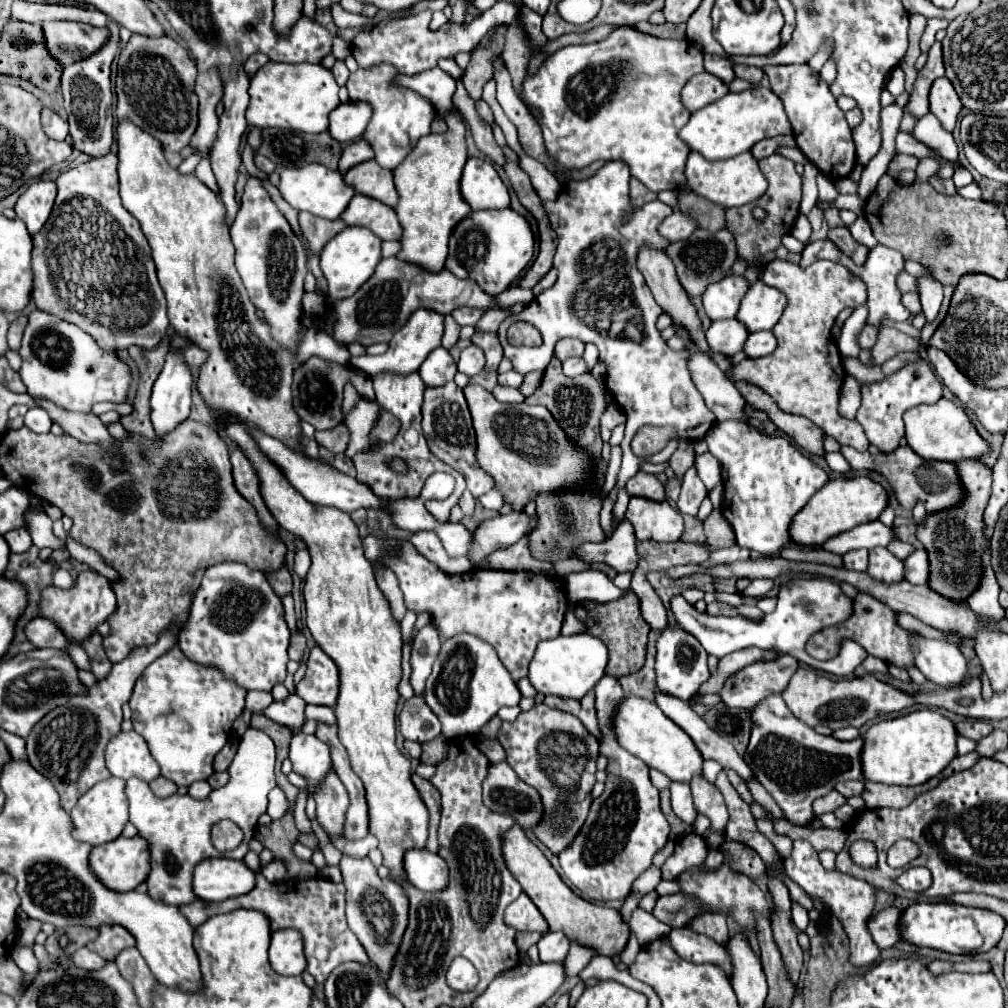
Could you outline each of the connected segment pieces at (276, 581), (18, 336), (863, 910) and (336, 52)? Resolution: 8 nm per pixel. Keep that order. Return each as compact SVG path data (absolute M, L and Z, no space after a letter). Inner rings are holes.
M282 566L280 570L268 574L268 582L270 582L272 590L274 590L280 598L284 598L286 594L292 592L292 576L290 576L290 572L288 572L286 566Z
M20 314L20 316L10 324L10 328L8 328L8 346L10 346L10 350L18 350L18 348L20 348L26 322L28 322L28 318Z
M808 840L792 842L792 852L784 860L784 868L786 868L786 874L792 878L792 882L796 882L808 896L818 898L840 920L846 936L850 938L850 954L852 954L850 962L858 968L870 966L880 956L880 948L874 944L870 930L868 930L868 920L870 920L874 904L876 904L876 888L870 886L868 882L852 878L836 868L826 870L818 860L818 852L812 848L812 844Z
M336 36L334 38L334 46L332 46L332 56L338 58L338 60L344 60L348 54L350 54L350 44Z

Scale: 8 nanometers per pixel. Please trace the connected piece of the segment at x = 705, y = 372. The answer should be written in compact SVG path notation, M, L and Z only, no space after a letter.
M686 340L686 350L690 352L692 380L700 390L706 406L714 412L716 420L750 422L744 414L746 402L742 396L738 396L734 384L730 384L730 380L726 380L726 376L722 376L722 372L718 372L718 368L714 368L714 364L710 364L710 360L706 360L706 356L702 356L702 352L698 352L690 340Z

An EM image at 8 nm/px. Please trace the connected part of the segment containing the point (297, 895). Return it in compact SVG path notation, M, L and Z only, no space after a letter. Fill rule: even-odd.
M258 872L258 886L254 888L254 892L248 892L246 896L236 896L222 904L198 900L198 904L190 904L190 908L180 908L180 910L186 914L186 918L190 920L194 928L216 914L238 910L238 908L252 908L252 910L264 912L270 918L272 930L298 928L304 936L308 972L314 976L318 984L324 984L326 976L332 972L334 966L346 960L368 960L362 944L358 942L358 938L346 924L344 906L346 906L344 884L334 884L324 878L310 878L310 880L304 880L304 884L300 880L288 880L284 884L270 884Z

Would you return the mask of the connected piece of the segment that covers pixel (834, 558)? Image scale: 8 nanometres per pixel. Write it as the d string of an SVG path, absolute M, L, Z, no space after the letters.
M790 547L782 549L780 556L786 560L797 562L813 562L819 564L828 564L843 568L842 557L830 552L815 549L802 549L798 547Z

